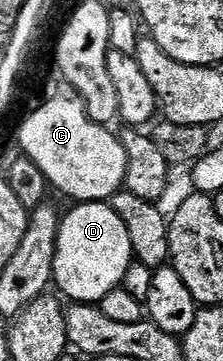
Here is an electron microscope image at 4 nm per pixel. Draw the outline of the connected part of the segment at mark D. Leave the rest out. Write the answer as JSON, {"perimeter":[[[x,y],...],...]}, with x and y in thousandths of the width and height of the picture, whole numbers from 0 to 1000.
{"perimeter":[[[354,560],[265,615],[238,726],[238,787],[305,834],[439,845],[507,801],[538,795],[561,748],[596,726],[578,637],[480,560]]]}

